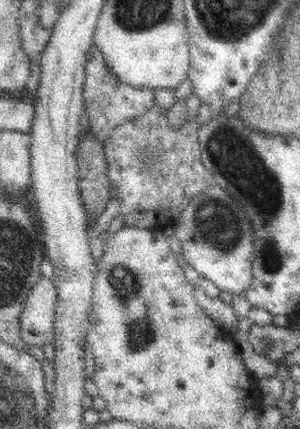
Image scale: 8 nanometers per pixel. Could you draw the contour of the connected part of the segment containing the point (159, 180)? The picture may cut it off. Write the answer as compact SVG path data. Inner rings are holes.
M154 102L152 109L146 115L142 115L134 121L128 121L116 129L104 147L108 176L112 182L110 195L119 199L121 211L118 211L118 214L127 215L126 223L138 226L138 228L160 230L168 226L173 227L192 196L200 190L216 184L216 180L204 167L201 160L196 118L192 120L191 124L186 121L180 129L171 129L166 116L167 114L158 113ZM114 187L117 187L117 192L112 190Z

